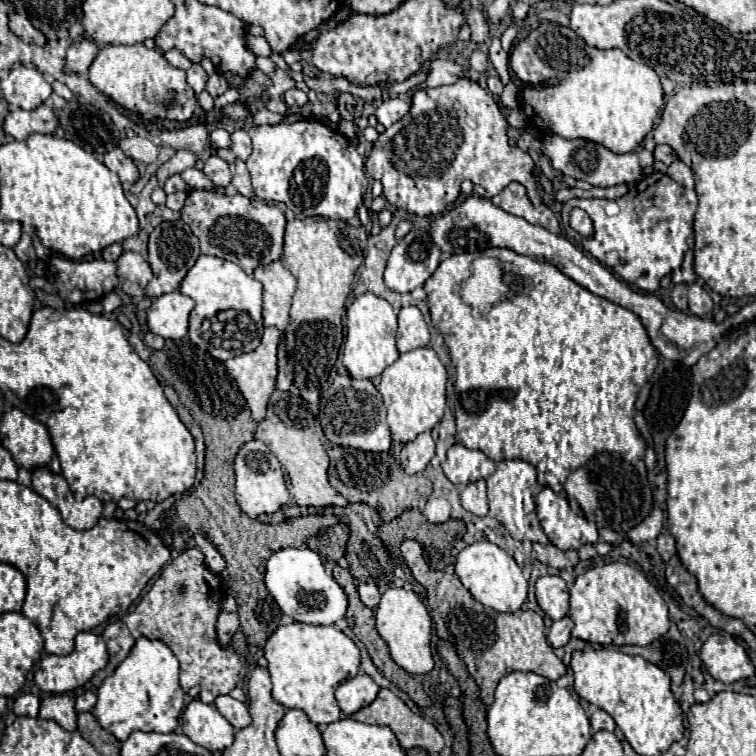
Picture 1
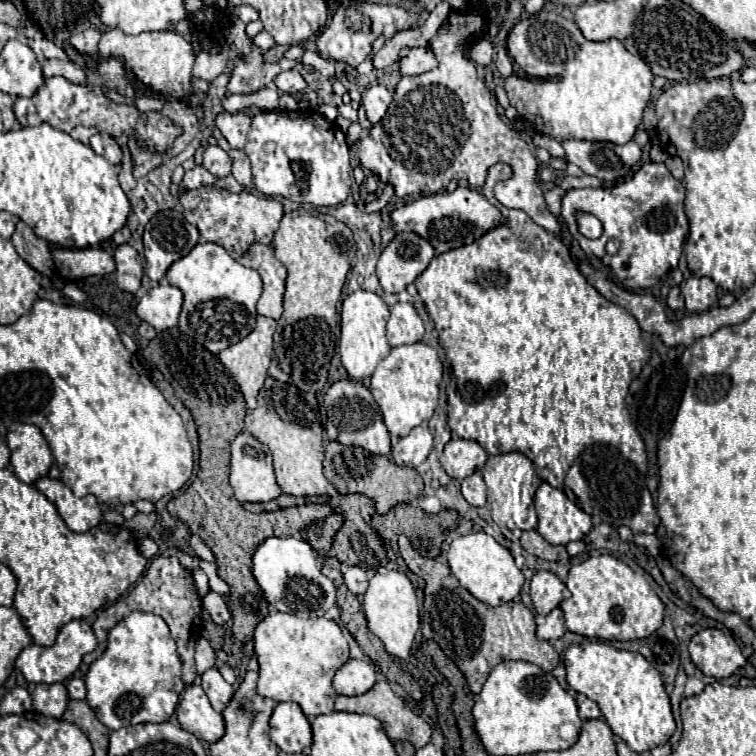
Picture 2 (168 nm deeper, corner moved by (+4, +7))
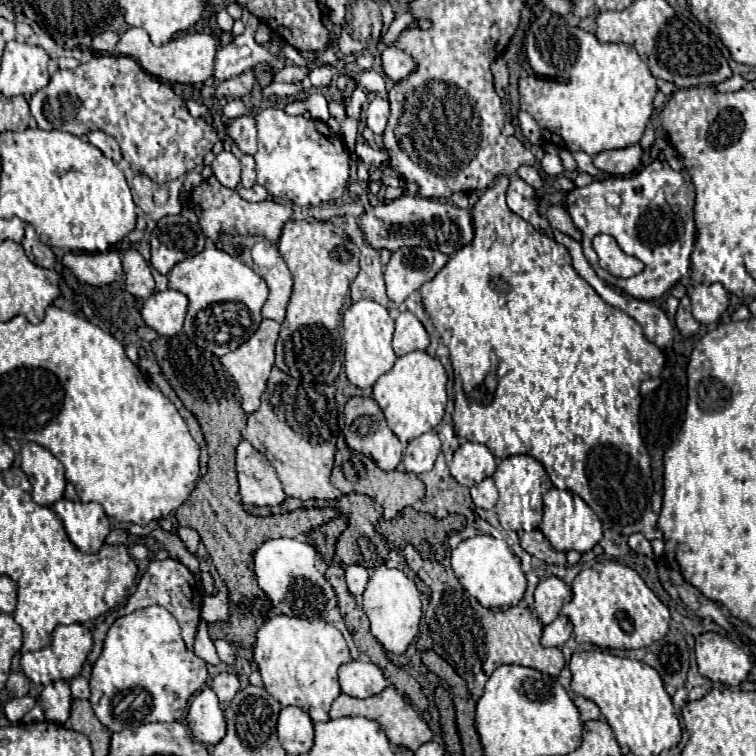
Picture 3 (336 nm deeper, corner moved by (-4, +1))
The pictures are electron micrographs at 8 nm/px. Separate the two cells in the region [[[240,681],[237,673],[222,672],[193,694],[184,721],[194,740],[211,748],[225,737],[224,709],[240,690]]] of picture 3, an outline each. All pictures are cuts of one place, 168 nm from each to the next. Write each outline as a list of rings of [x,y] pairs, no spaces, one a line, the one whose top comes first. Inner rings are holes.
[[[222,672],[216,675],[214,678],[210,679],[209,685],[211,689],[217,694],[218,703],[221,710],[227,708],[233,697],[241,688],[241,679],[238,678],[237,673]]]
[[[207,684],[190,698],[185,712],[186,725],[197,742],[211,748],[226,735],[224,710],[221,710],[217,694]]]

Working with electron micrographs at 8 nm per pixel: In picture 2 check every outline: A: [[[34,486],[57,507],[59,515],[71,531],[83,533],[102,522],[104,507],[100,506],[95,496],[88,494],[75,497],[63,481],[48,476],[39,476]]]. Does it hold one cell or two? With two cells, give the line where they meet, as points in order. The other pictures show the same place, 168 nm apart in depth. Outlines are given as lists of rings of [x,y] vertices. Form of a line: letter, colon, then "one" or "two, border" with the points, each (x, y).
A: one

